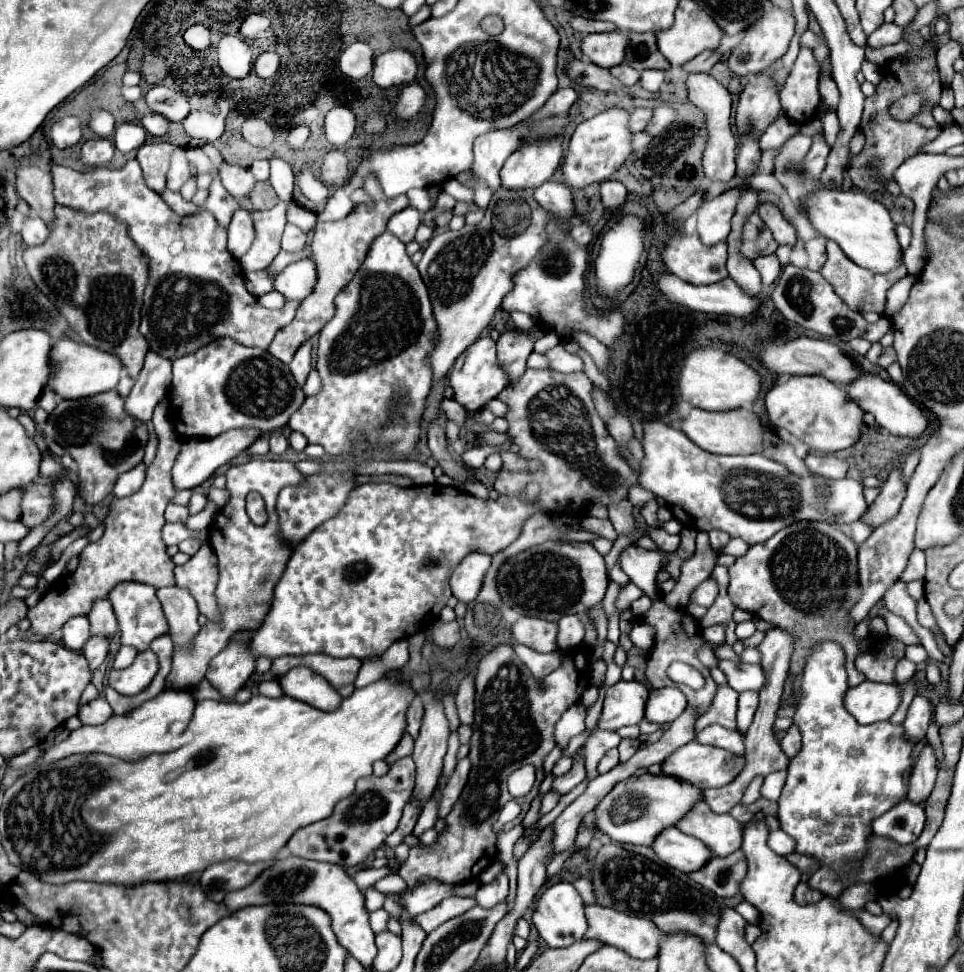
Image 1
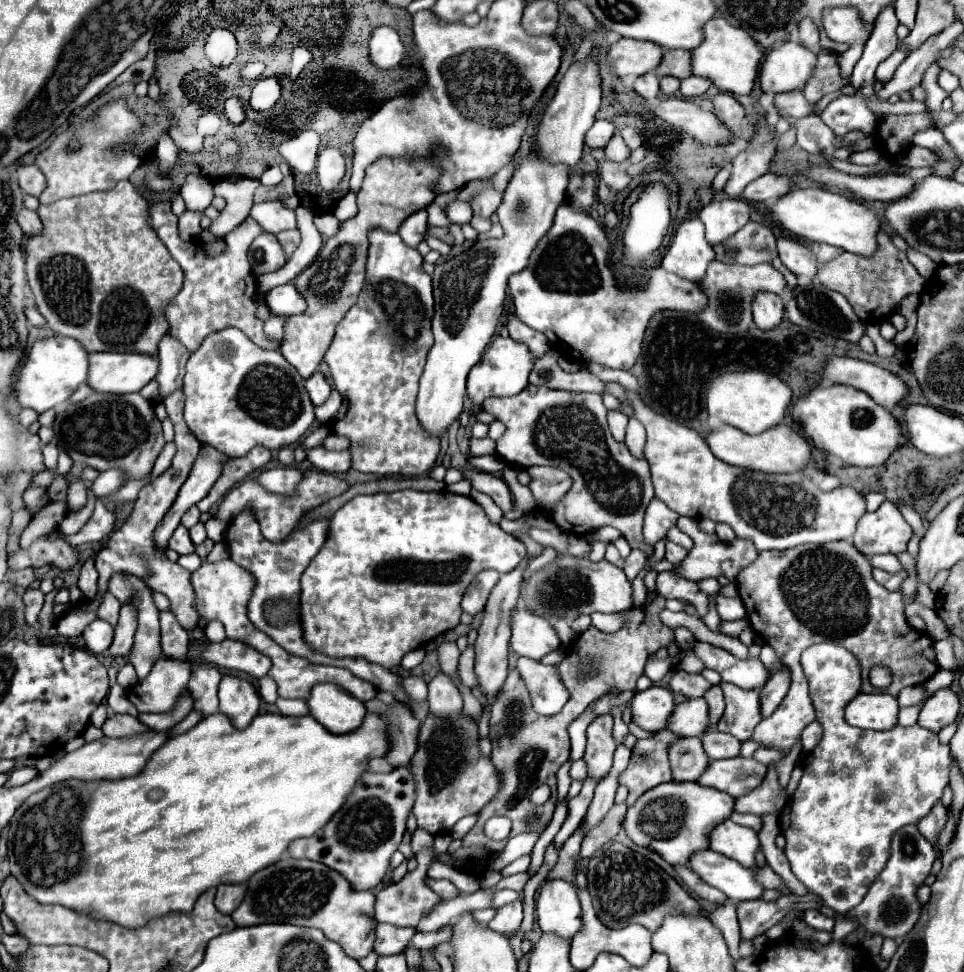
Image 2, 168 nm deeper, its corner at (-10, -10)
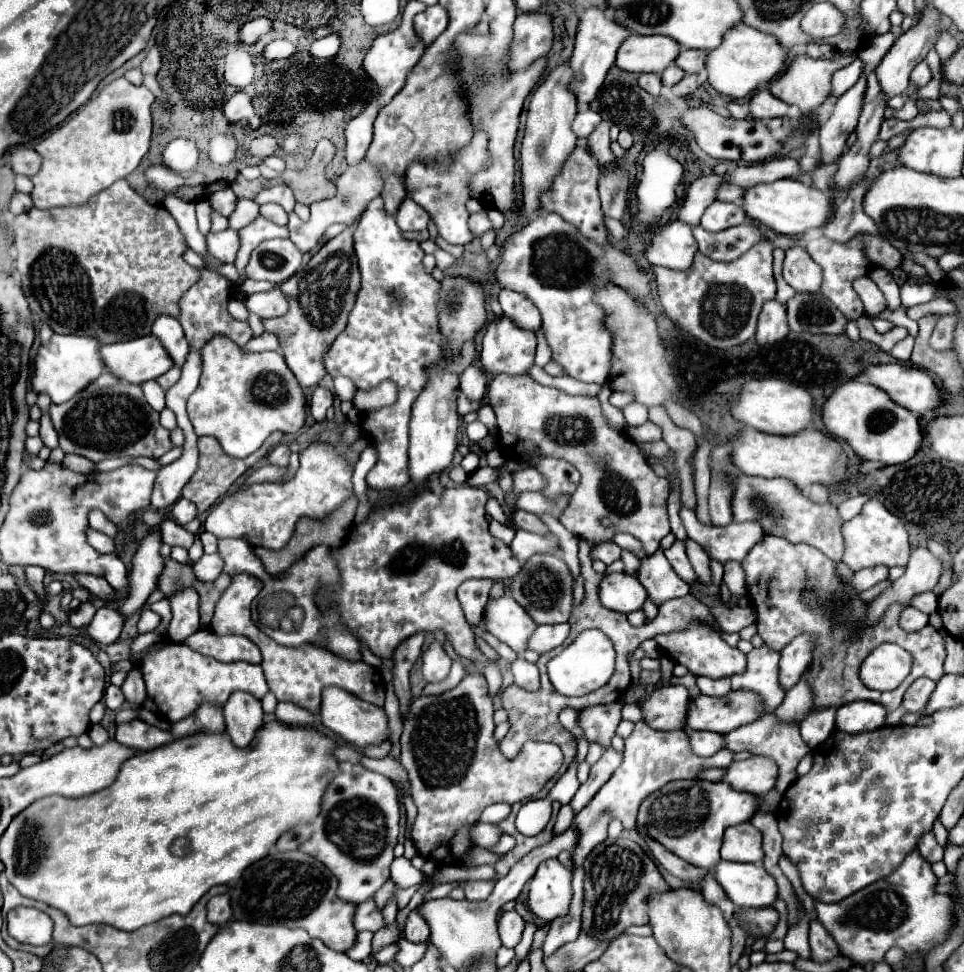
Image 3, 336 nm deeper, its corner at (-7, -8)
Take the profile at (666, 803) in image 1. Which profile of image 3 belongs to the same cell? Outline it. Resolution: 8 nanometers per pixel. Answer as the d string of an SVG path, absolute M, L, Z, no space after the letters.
M675 780L641 802L637 812L637 832L661 842L669 852L685 858L685 862L699 868L709 868L721 860L719 848L723 830L739 822L747 822L755 810L757 798L753 794L737 792L725 782Z

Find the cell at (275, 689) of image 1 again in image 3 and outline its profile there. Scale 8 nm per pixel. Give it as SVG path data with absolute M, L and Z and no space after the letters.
M279 702L275 716L279 722L289 726L311 726L315 722L315 716L309 714L309 710L293 704L293 702Z

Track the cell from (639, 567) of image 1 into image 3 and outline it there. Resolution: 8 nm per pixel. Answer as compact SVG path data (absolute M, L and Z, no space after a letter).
M681 508L679 516L681 516L687 537L701 544L705 554L711 560L717 560L721 564L731 560L743 562L749 550L765 536L761 526L757 526L755 522L749 522L749 524L731 522L729 526L715 528L715 526L701 524L693 510Z

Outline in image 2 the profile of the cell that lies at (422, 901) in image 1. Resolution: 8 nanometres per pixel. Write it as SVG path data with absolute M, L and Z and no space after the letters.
M416 856L418 858L418 868L414 872L408 872L398 884L390 884L390 886L384 886L382 890L378 890L376 894L376 904L374 904L374 918L376 922L388 922L388 924L394 924L394 926L410 926L410 928L416 928L418 920L428 914L438 902L440 898L426 886L426 868L428 868L428 862L430 856Z

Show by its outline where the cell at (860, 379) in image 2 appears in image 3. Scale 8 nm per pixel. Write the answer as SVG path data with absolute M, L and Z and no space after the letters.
M879 364L869 366L863 376L867 382L885 390L885 394L909 412L925 414L939 406L941 394L931 376L909 364Z

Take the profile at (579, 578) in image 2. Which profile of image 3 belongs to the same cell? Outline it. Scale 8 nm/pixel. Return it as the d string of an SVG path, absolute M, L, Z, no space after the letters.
M611 572L605 574L599 584L599 598L605 608L629 614L643 606L647 594L637 576L625 572Z

